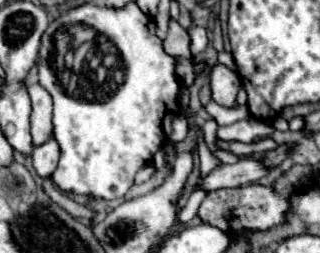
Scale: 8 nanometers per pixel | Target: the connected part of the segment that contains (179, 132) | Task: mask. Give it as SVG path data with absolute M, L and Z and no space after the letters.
M178 115L175 117L172 123L172 135L170 142L178 144L186 138L189 131L187 120L182 116Z

